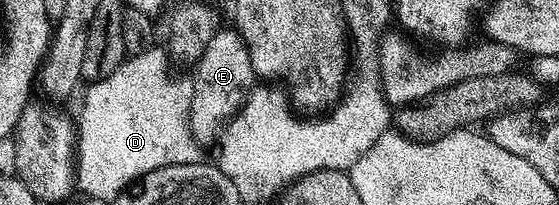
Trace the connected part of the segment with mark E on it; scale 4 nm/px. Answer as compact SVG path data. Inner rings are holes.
M218 28L217 33L207 43L203 55L195 62L193 78L193 110L190 122L198 138L204 139L209 129L220 130L224 119L233 117L234 113L244 104L246 97L255 85L255 74L251 67L249 48L236 28Z

